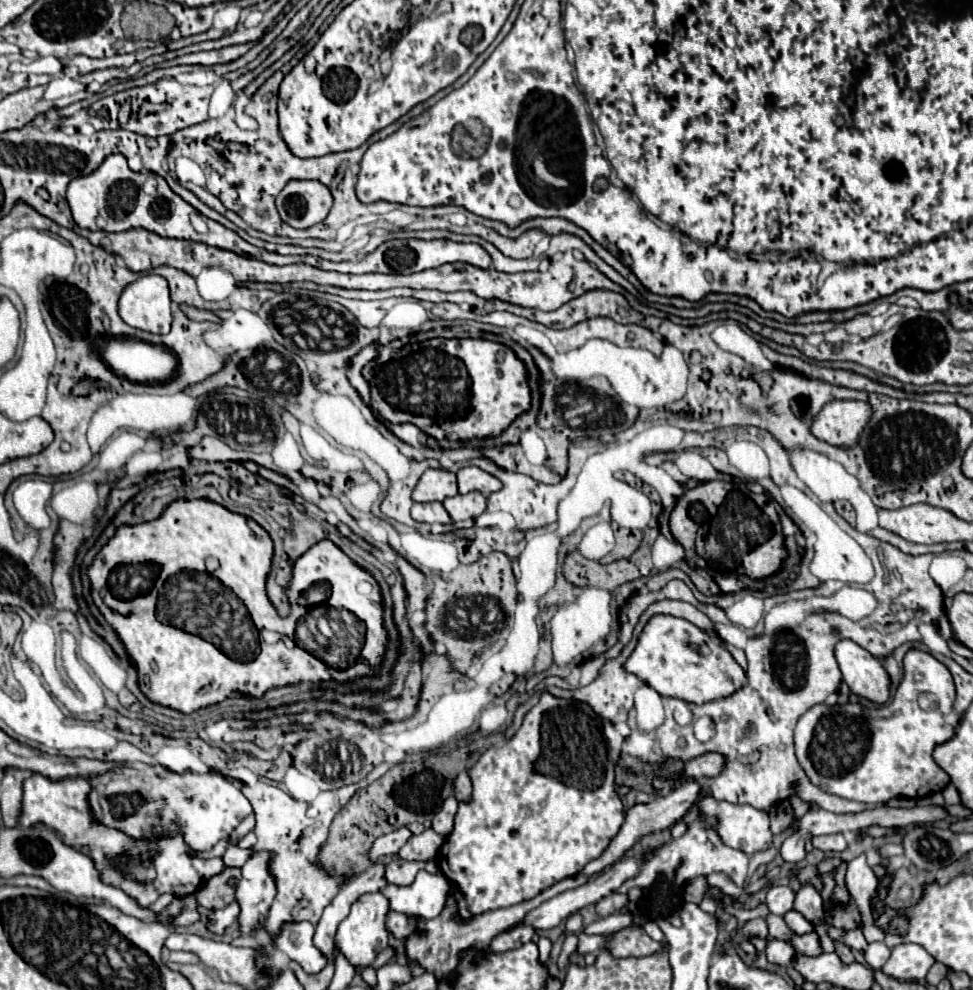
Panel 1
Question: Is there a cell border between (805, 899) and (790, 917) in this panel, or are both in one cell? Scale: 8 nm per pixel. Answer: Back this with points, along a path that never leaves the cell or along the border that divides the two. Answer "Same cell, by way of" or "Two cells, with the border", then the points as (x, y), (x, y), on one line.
Two cells, with the border (793, 909), (802, 914), (814, 926), (814, 931)

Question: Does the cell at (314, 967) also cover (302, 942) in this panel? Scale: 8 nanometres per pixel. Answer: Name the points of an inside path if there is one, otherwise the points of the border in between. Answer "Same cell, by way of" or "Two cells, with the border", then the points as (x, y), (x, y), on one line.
Same cell, by way of (308, 955)

